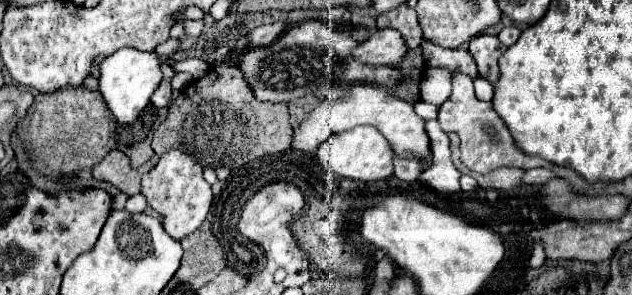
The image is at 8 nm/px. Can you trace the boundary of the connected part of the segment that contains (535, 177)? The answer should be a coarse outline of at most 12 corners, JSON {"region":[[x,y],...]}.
{"region":[[530,169],[522,177],[528,185],[548,183],[554,179],[546,169]]}

